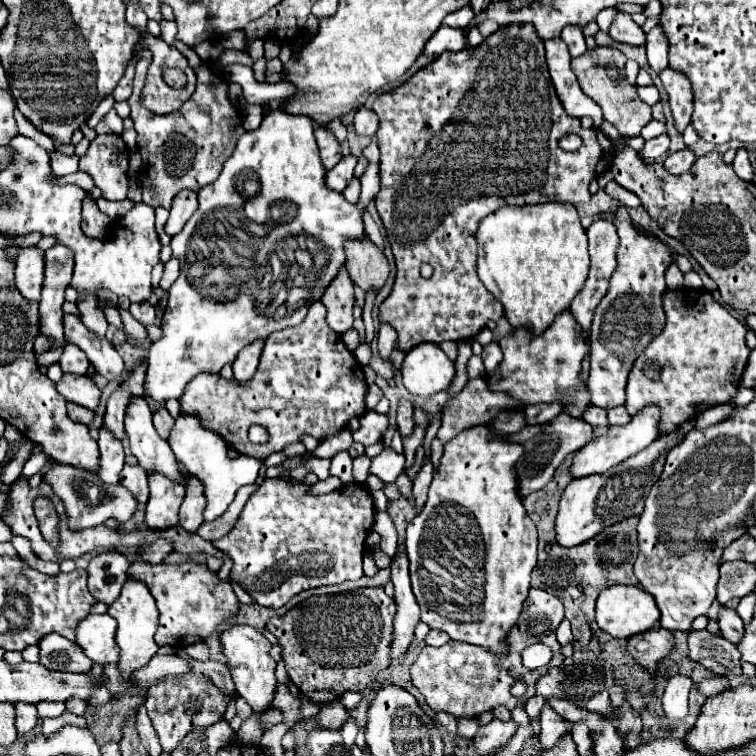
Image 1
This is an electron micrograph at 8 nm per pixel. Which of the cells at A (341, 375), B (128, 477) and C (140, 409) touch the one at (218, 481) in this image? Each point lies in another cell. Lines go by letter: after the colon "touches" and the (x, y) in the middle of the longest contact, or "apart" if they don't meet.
A: touches (207, 426)
B: apart
C: touches (171, 450)

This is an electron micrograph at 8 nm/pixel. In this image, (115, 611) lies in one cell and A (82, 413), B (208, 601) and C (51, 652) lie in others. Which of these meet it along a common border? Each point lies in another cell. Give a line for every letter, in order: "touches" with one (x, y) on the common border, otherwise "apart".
A: apart
B: touches (155, 605)
C: apart

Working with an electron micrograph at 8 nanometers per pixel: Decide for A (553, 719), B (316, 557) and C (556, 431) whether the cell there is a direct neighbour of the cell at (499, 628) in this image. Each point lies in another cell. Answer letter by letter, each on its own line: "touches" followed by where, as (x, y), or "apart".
A: apart
B: apart
C: touches (517, 462)

